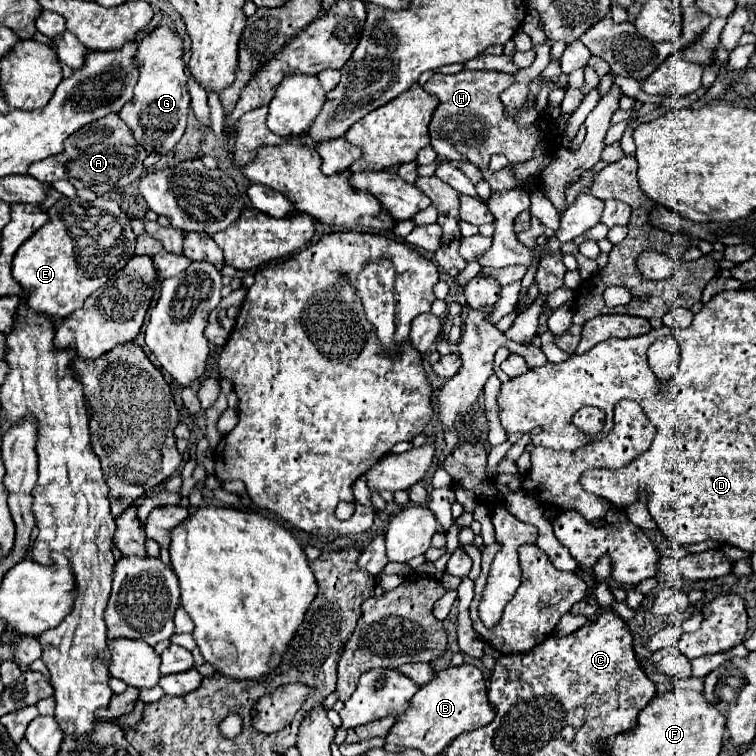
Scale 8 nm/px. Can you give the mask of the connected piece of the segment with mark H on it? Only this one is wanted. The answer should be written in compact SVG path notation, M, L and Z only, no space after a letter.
M462 70L458 74L434 74L426 84L424 90L438 98L438 106L432 114L432 122L428 126L432 148L438 152L438 156L444 156L452 162L466 160L476 164L484 178L490 182L492 192L502 192L516 186L516 178L512 174L512 168L506 166L498 170L496 174L490 172L488 164L494 154L504 154L510 164L526 162L532 158L534 146L538 142L544 142L550 152L556 152L554 146L558 146L558 136L552 132L550 122L538 118L536 124L528 128L518 128L514 118L504 116L504 106L500 102L500 94L514 82L512 74L504 72L488 72L488 70Z

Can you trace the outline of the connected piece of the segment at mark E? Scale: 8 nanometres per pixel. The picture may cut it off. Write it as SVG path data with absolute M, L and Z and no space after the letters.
M100 196L94 202L60 198L48 214L50 220L16 250L12 274L28 290L32 310L64 318L128 264L134 256L136 234L118 202Z

